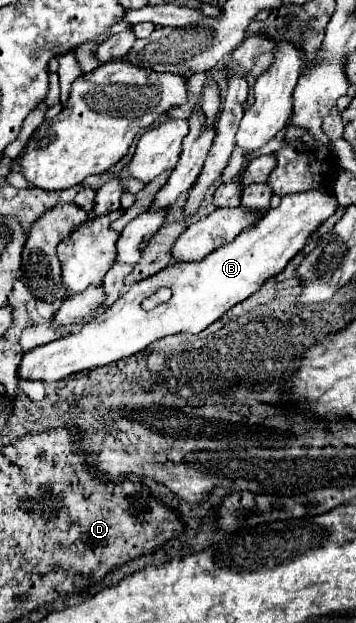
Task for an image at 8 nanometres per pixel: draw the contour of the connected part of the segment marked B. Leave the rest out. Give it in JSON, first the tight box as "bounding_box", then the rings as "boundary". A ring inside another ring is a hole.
{"bounding_box":[18,174,338,382],"boundary":[[[338,174],[328,182],[322,184],[320,188],[314,190],[306,190],[306,192],[298,192],[298,194],[288,194],[282,198],[278,208],[270,208],[262,222],[258,222],[252,230],[248,230],[246,234],[240,234],[234,242],[214,250],[212,254],[208,254],[206,258],[198,260],[198,262],[176,262],[172,266],[166,266],[164,270],[160,270],[158,274],[130,286],[106,312],[102,312],[100,316],[96,316],[92,322],[84,324],[80,332],[76,334],[68,334],[60,340],[54,340],[50,344],[44,346],[36,346],[34,350],[26,352],[20,364],[20,372],[18,376],[24,380],[42,380],[42,382],[52,382],[52,380],[62,380],[70,374],[88,370],[88,368],[96,368],[96,366],[106,366],[112,364],[120,358],[128,358],[140,350],[144,350],[148,344],[152,344],[154,340],[160,340],[164,336],[170,334],[198,334],[204,328],[208,328],[212,322],[216,322],[224,312],[228,312],[232,306],[244,302],[248,296],[252,296],[254,292],[258,292],[262,288],[262,284],[274,276],[278,276],[286,264],[298,254],[302,252],[302,248],[308,244],[308,240],[312,238],[312,234],[336,212],[338,208],[338,200],[334,196],[334,182],[336,182]],[[160,288],[170,288],[172,296],[170,300],[154,306],[152,310],[144,310],[142,302],[146,298],[150,298],[152,294],[156,294]]]}

